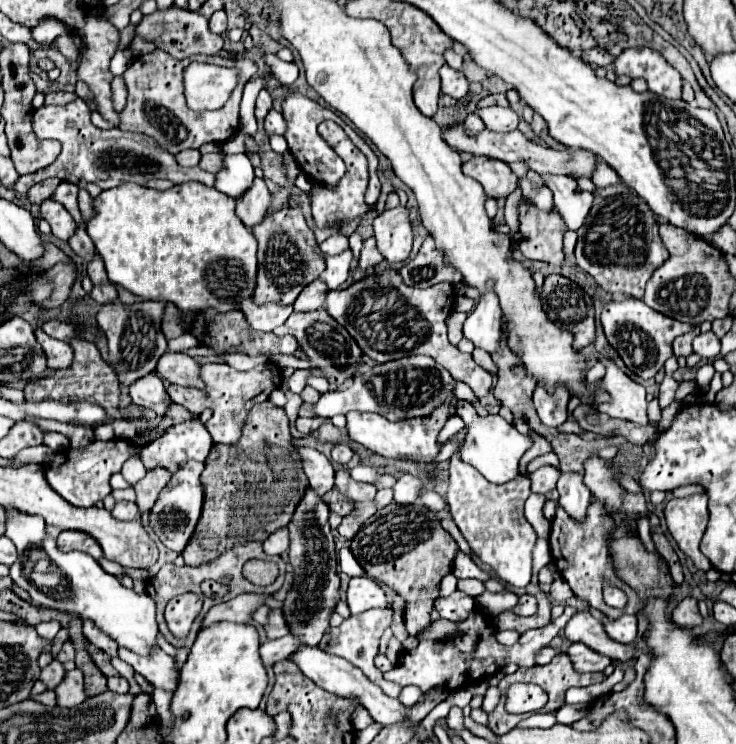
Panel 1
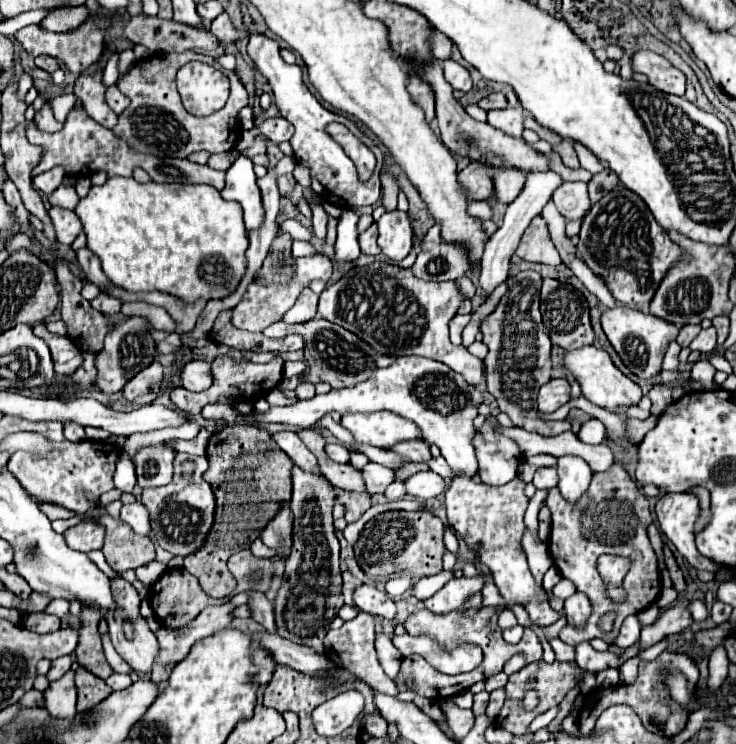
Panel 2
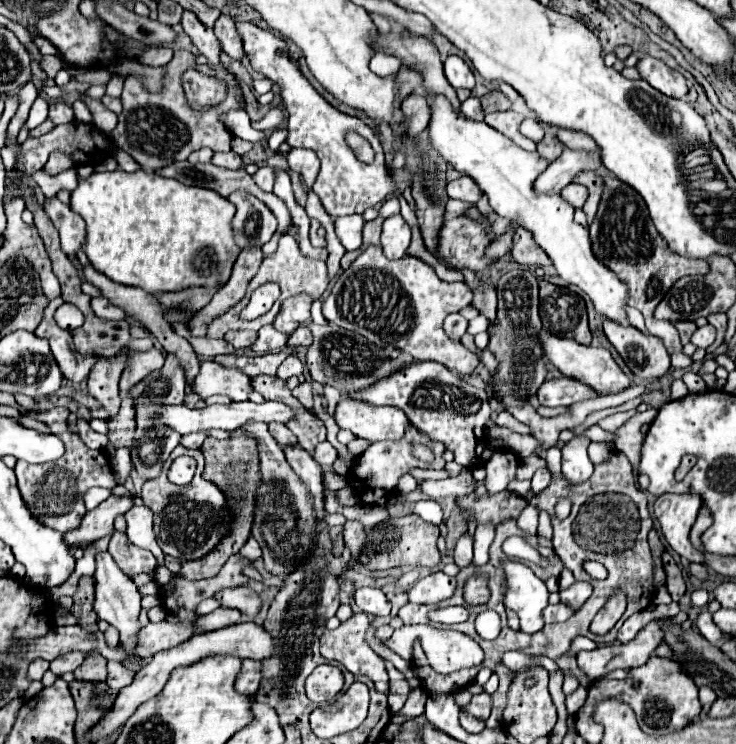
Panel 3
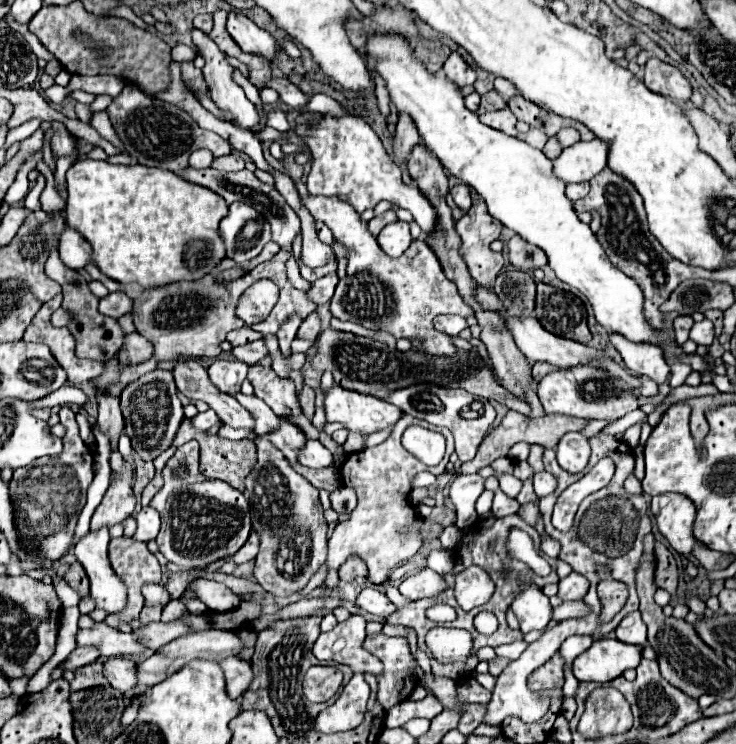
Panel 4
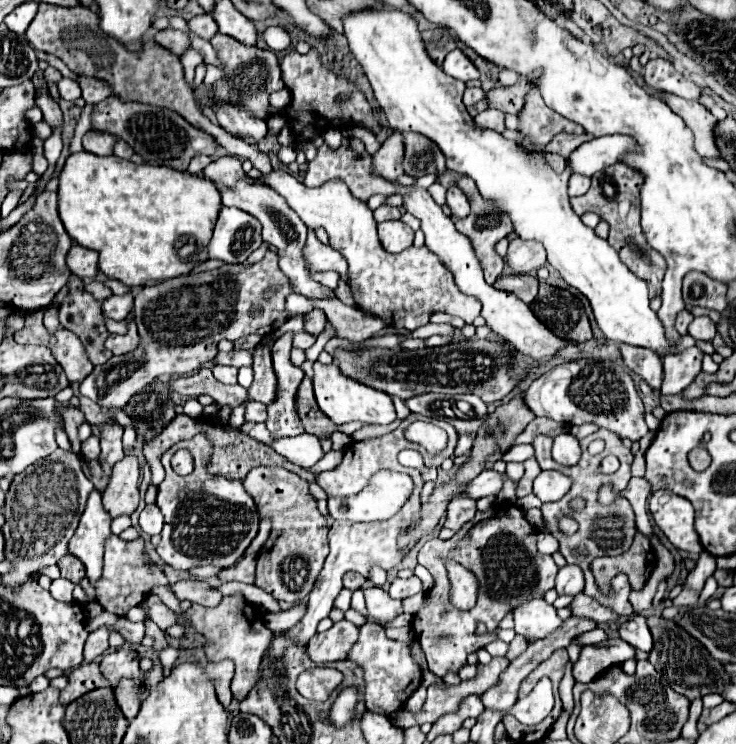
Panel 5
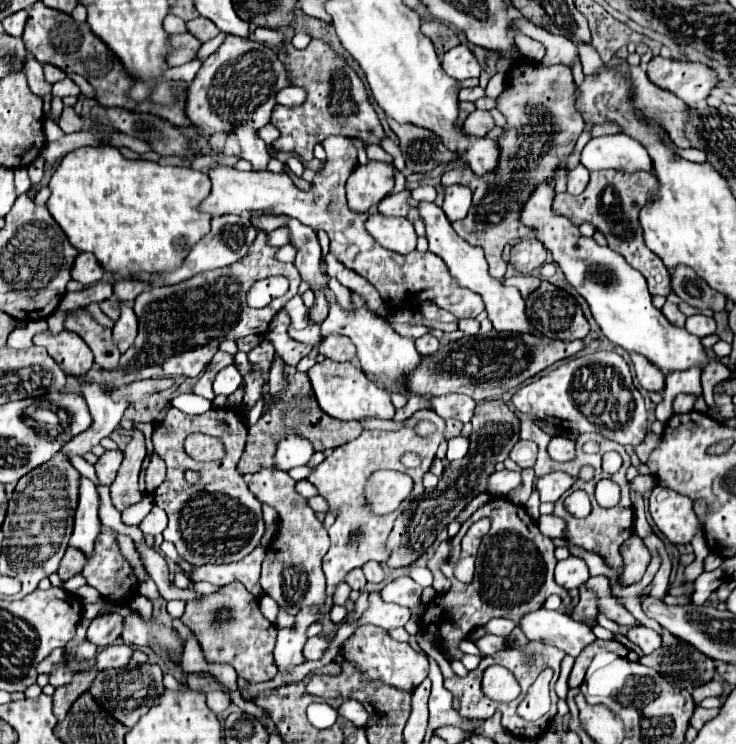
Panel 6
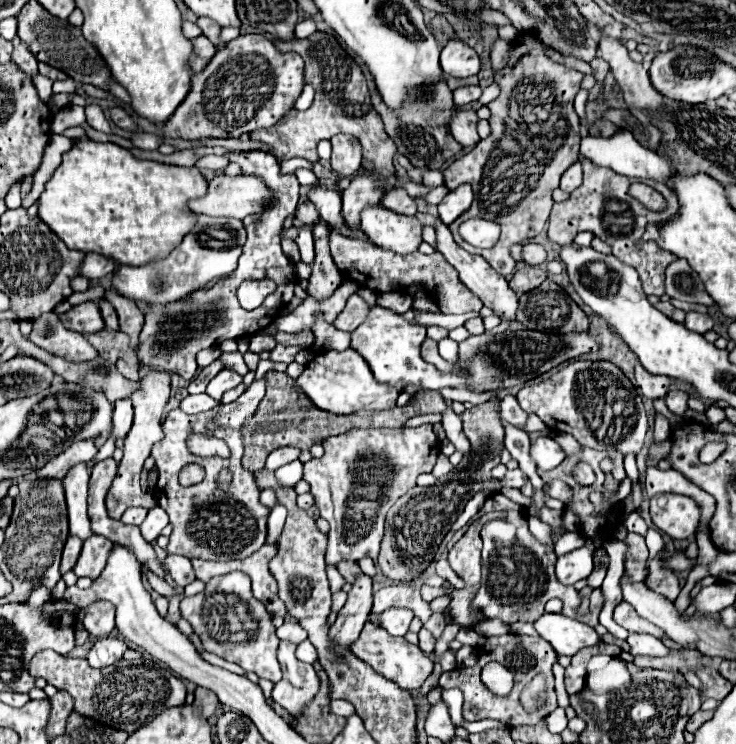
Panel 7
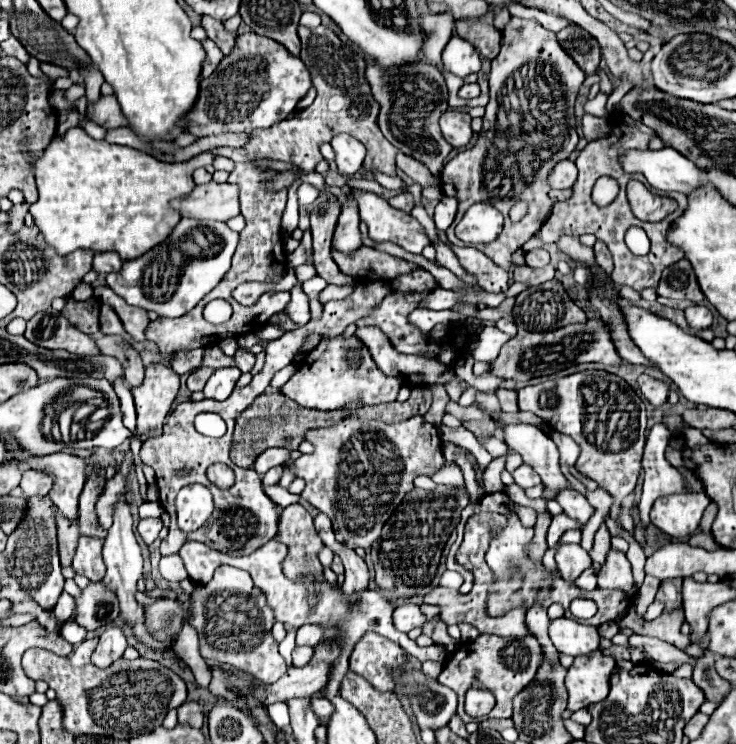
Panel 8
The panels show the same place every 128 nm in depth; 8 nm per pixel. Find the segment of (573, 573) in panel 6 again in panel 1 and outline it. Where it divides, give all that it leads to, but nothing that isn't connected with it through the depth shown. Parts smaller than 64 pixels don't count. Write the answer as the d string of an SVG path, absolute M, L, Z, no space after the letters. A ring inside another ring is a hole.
M572 596L566 600L568 606L578 608L578 612L570 618L570 622L564 628L564 634L570 642L580 642L586 644L588 648L608 656L614 662L630 662L636 656L636 644L630 646L622 646L618 642L610 642L610 638L604 632L604 626L600 624L600 620L596 620L590 612L590 606L586 604L586 600Z

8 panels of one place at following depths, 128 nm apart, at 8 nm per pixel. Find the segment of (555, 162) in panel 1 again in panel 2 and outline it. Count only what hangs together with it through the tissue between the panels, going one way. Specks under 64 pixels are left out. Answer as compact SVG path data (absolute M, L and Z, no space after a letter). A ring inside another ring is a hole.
M434 60L430 66L420 70L420 76L434 88L436 96L436 118L440 126L442 142L456 154L466 156L470 160L486 160L494 162L496 166L514 166L516 170L526 172L538 172L538 170L550 170L548 156L536 152L524 138L510 138L510 134L502 134L500 130L494 130L486 122L474 122L464 108L458 104L458 100L452 98L452 86L444 80L442 74L442 62Z

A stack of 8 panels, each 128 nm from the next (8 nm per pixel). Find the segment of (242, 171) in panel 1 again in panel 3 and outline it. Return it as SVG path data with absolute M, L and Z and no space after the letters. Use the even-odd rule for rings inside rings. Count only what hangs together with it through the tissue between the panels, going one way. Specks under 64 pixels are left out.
M230 194L228 200L236 204L236 216L232 220L236 244L242 250L266 244L278 228L278 220L270 214L270 208L264 202L258 202L252 194Z

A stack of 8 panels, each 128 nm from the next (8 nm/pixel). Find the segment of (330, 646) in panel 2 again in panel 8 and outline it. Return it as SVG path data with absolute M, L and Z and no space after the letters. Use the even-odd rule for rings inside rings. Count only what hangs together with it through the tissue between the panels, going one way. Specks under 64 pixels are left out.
M296 646L292 652L292 662L294 666L306 666L314 656L314 648L312 646Z

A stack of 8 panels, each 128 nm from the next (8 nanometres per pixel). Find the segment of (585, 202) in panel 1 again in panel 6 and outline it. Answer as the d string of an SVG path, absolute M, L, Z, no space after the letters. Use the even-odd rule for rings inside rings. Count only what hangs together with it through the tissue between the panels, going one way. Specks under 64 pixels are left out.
M580 164L572 172L568 172L568 190L566 192L572 196L582 194L582 190L586 190L586 186L588 186L588 180L590 180L590 172Z

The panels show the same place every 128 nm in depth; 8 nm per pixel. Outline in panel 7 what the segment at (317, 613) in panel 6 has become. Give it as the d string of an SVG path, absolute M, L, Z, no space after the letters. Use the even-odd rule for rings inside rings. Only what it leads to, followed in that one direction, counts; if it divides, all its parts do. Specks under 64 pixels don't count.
M280 640L278 662L282 666L282 680L274 684L272 698L296 716L302 712L306 702L314 698L320 688L320 682L314 668L310 664L300 662L294 656L294 650L296 646L284 646L284 640Z

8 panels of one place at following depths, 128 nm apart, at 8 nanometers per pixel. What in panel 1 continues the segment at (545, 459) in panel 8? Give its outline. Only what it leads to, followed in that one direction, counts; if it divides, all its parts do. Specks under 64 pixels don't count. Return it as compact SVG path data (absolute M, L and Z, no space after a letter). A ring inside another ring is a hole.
M562 474L558 480L558 492L560 492L560 506L566 510L570 518L574 518L578 524L586 518L586 510L590 506L590 490L584 486L580 474Z

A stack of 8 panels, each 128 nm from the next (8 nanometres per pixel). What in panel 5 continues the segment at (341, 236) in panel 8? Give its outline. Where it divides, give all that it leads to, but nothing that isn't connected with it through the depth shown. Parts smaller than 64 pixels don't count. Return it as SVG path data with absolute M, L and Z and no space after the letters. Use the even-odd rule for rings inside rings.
M394 132L392 136L388 136L382 148L374 154L372 168L378 176L390 182L396 182L398 176L404 174L402 158L404 158L404 138L402 138L402 132Z

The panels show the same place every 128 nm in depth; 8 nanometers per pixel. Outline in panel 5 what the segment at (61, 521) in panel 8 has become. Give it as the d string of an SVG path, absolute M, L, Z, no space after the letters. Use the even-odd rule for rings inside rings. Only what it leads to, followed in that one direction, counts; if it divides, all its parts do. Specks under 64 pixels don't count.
M66 554L64 558L60 558L58 566L60 566L62 578L66 578L66 580L70 580L74 584L80 584L80 580L84 578L84 566L82 566L82 562L76 556L72 556L72 554Z

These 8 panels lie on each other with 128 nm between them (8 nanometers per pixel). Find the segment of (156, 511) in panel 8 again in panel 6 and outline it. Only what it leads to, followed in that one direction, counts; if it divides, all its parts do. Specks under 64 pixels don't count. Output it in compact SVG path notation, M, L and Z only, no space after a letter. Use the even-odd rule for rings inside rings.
M146 496L142 502L138 502L138 504L130 506L128 510L124 510L124 512L122 512L122 522L124 522L126 526L138 526L138 524L142 522L142 518L152 510L152 506L154 506L152 498L150 498L150 496Z

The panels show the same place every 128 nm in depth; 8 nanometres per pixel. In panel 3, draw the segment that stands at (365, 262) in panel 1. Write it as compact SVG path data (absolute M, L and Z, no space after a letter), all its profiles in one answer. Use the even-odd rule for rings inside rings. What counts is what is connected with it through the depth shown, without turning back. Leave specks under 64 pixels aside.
M376 218L372 222L366 222L364 224L364 230L362 230L362 246L380 246L380 230L382 230L382 222L384 218Z

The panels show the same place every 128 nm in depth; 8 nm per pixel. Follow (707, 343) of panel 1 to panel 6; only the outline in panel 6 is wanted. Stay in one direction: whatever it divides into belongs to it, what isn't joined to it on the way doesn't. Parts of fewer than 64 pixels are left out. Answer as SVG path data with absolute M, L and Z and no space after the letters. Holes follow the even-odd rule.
M696 314L696 316L690 316L690 318L686 320L686 330L688 330L690 334L694 334L694 336L704 338L704 336L710 336L710 334L716 332L716 322L714 322L714 318Z

